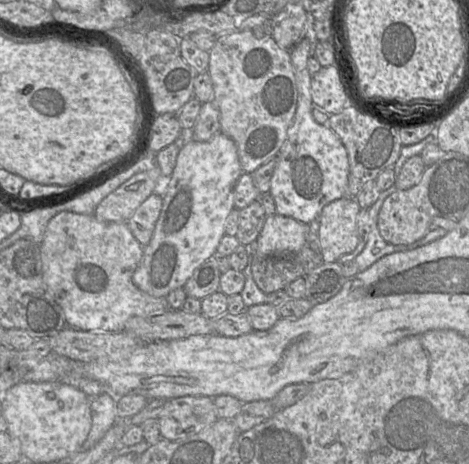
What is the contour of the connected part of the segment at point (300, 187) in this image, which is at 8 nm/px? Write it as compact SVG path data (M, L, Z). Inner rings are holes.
M305 37L290 51L298 102L286 140L277 154L269 191L274 199L277 214L292 217L304 224L318 219L327 204L347 194L349 175L348 154L342 141L330 127L317 123L312 115L309 52L310 42Z

